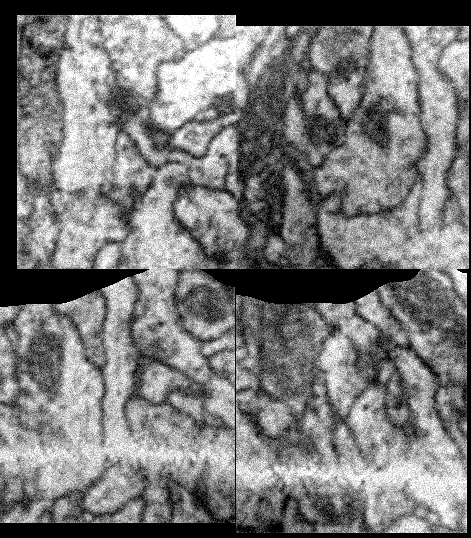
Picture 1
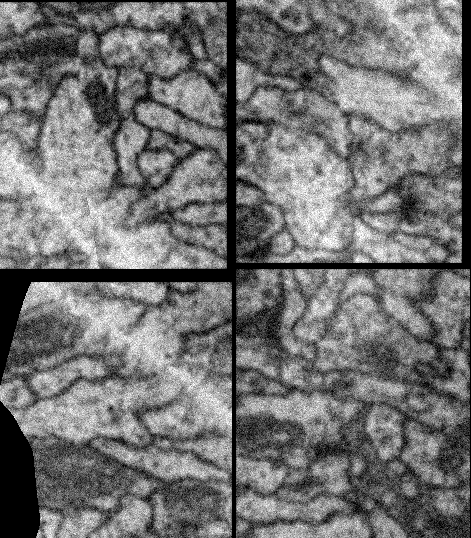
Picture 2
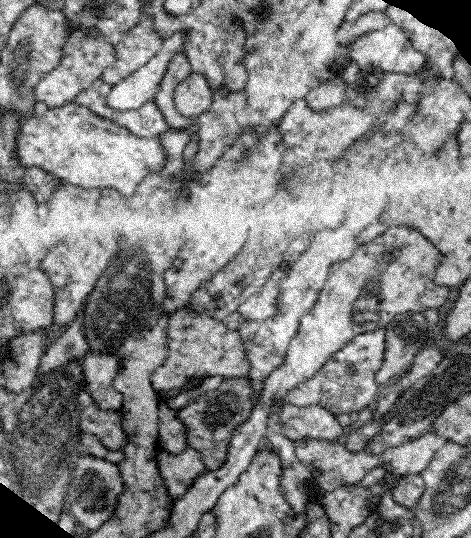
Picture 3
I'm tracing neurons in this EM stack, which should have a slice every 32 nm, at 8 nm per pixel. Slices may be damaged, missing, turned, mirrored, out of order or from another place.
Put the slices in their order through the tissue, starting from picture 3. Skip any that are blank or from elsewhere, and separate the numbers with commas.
3, 1, 2

